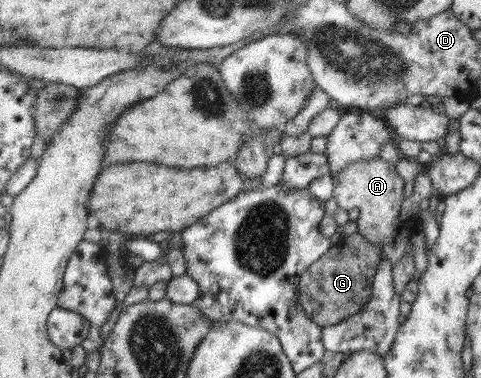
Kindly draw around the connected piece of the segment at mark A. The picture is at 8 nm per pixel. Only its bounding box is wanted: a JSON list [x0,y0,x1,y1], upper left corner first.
[333,158,421,265]

